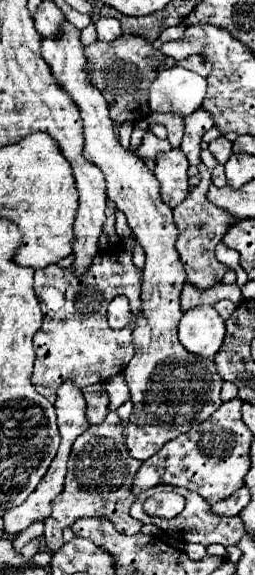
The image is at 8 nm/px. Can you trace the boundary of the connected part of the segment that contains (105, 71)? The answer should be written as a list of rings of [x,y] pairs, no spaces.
[[[121,35],[111,43],[95,41],[93,45],[85,47],[85,57],[87,57],[87,73],[89,73],[87,77],[105,97],[105,101],[109,105],[111,119],[115,121],[115,125],[121,125],[125,121],[129,121],[129,123],[141,121],[151,115],[151,109],[147,103],[149,101],[149,87],[155,81],[159,71],[181,65],[185,69],[199,73],[201,77],[209,77],[209,73],[211,73],[211,63],[207,61],[207,57],[193,55],[181,63],[175,63],[171,57],[165,57],[161,51],[153,49],[147,39],[137,37],[137,35]]]

